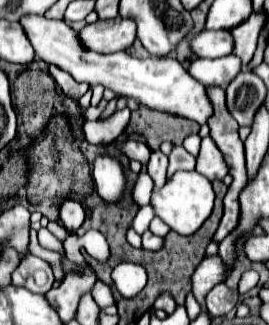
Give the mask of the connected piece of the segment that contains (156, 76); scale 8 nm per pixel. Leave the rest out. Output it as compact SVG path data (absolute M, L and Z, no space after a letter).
M22 16L20 24L36 52L36 58L54 64L66 72L72 72L78 82L88 82L90 86L102 84L104 88L110 88L122 96L136 98L148 108L184 116L198 124L206 124L212 116L212 102L208 100L206 88L198 80L194 80L178 60L170 56L152 56L146 60L138 60L132 58L128 52L90 52L80 44L74 28L64 24L64 20L48 20L46 16Z

